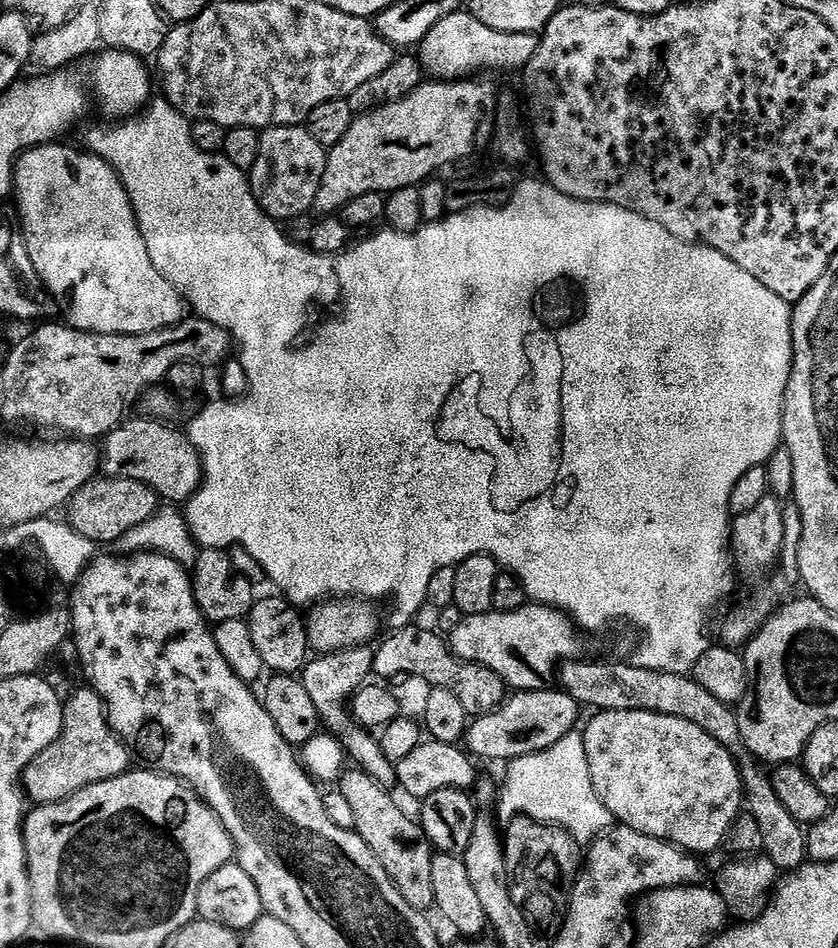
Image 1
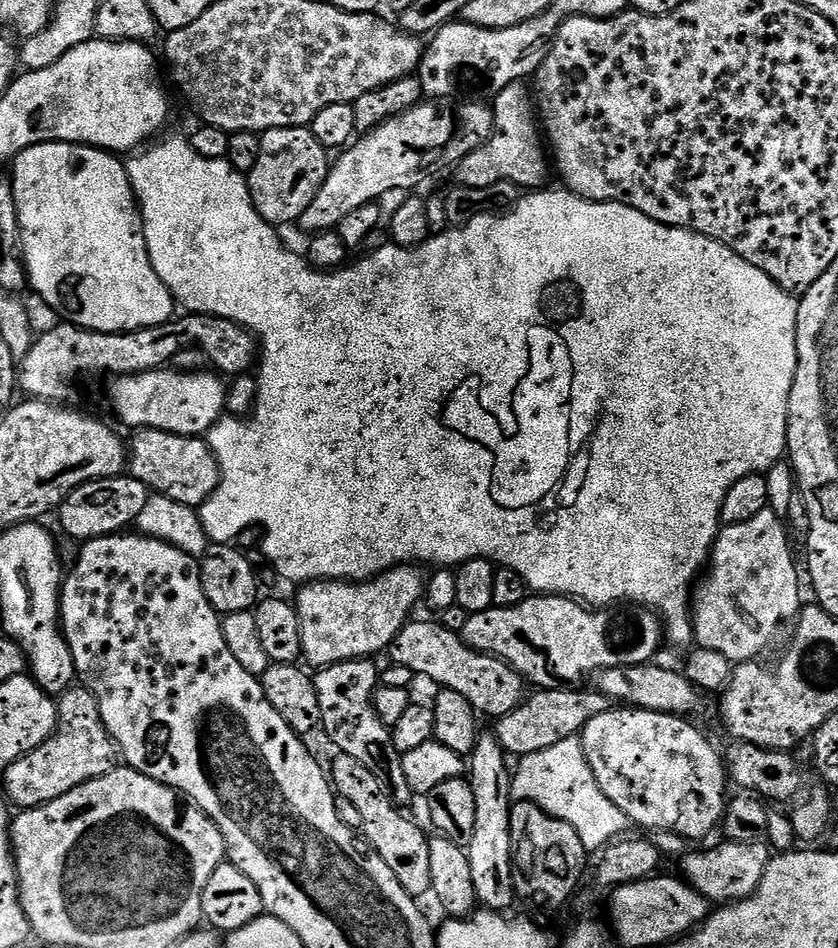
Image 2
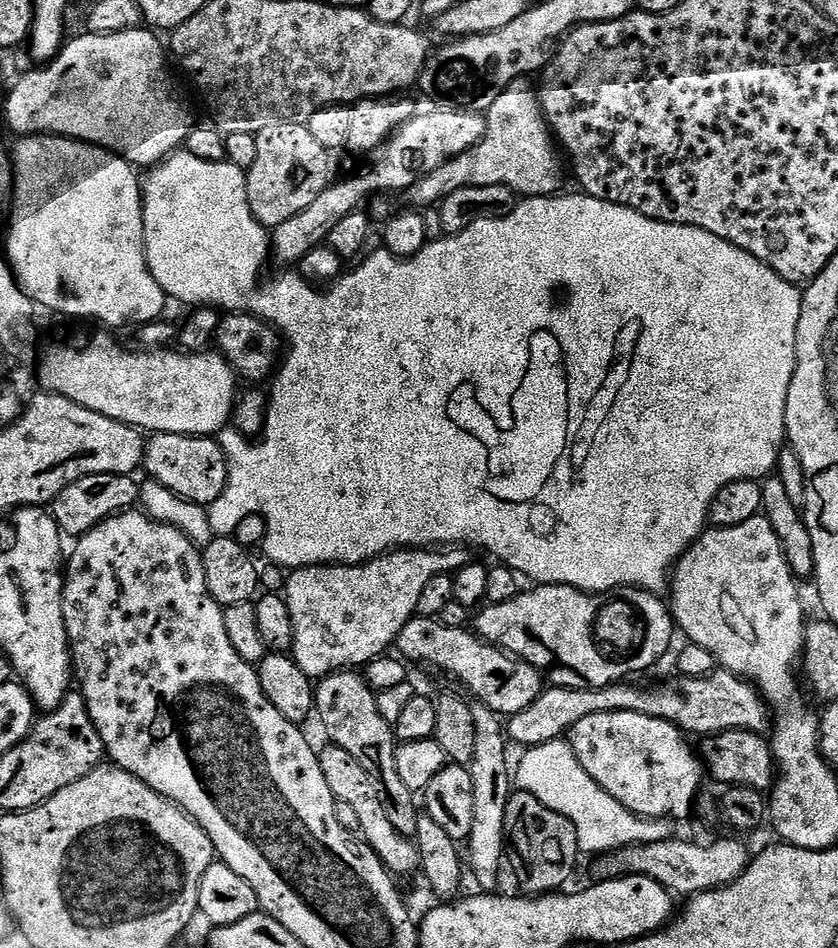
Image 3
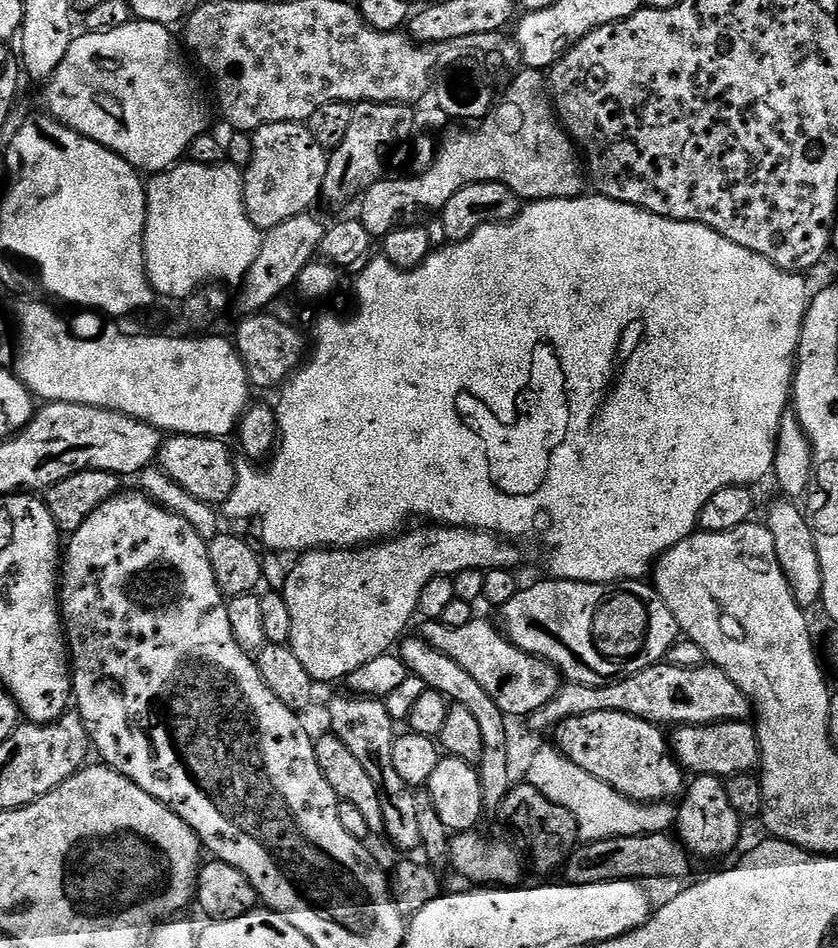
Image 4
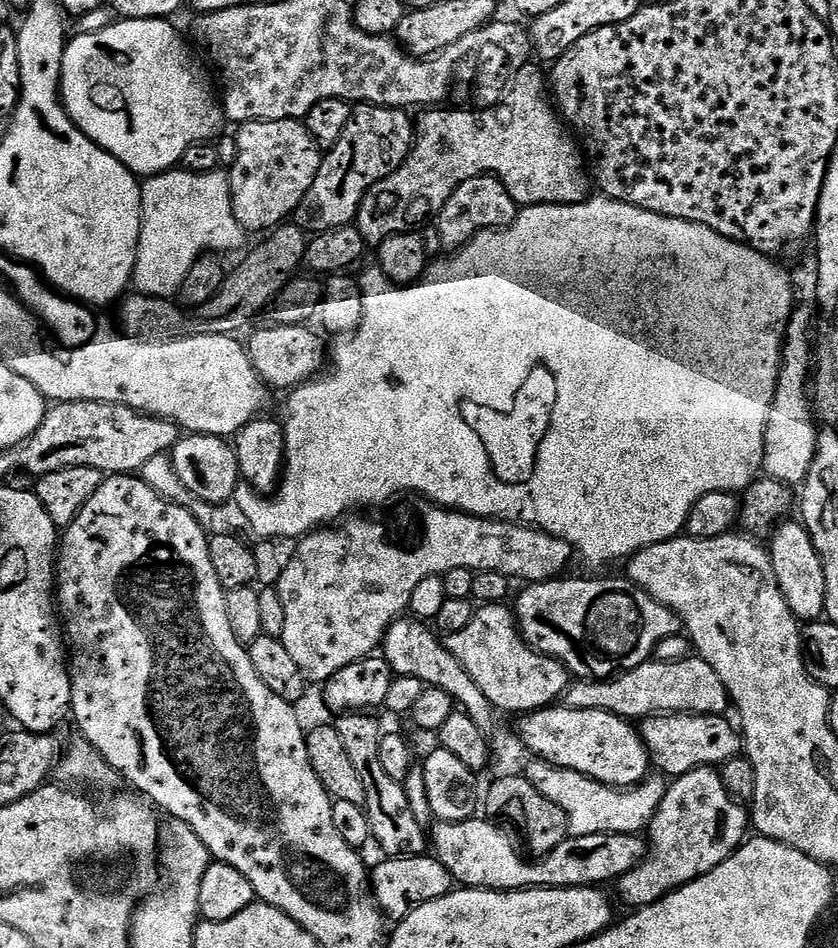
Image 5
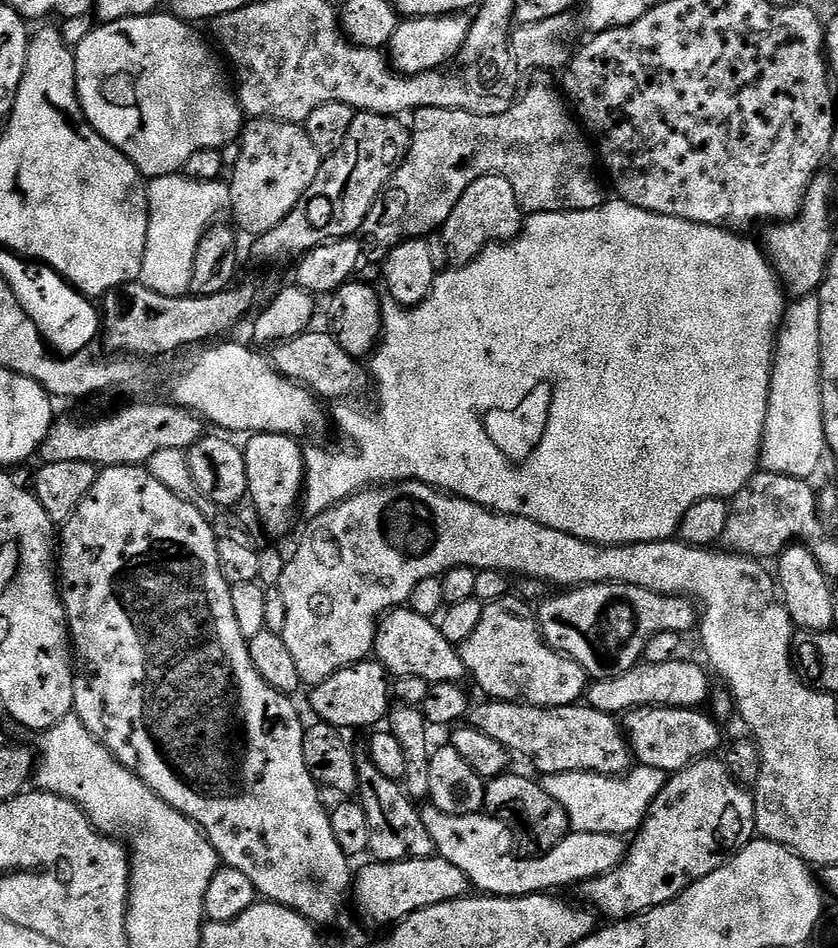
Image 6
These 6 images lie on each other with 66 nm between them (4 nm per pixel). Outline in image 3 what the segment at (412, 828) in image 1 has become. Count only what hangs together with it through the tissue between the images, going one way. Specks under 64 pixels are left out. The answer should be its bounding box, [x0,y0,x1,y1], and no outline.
[319,742,420,877]

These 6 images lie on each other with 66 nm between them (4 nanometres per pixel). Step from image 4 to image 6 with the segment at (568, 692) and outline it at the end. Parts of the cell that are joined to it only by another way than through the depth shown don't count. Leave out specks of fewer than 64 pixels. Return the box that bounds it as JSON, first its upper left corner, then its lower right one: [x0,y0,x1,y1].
[586,658,714,714]

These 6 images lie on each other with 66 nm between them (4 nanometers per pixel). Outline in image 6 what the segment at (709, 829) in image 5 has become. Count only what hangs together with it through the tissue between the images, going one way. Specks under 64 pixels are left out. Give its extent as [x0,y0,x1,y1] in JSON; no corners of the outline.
[578,758,756,922]

